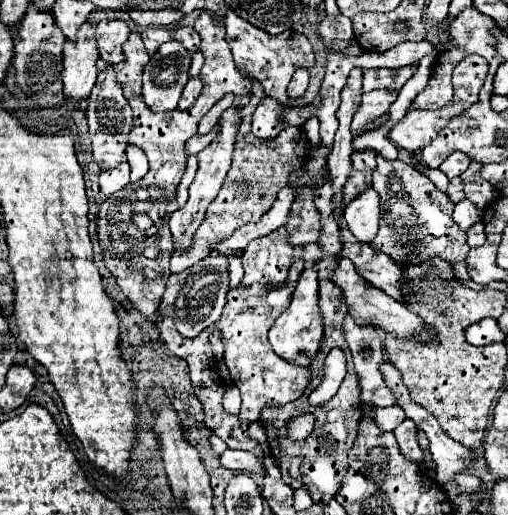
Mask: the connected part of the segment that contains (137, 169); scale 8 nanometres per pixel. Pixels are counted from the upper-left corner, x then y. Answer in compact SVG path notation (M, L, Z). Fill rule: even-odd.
M129 145L126 149L127 162L131 166L131 182L139 182L147 174L147 156L137 146Z

